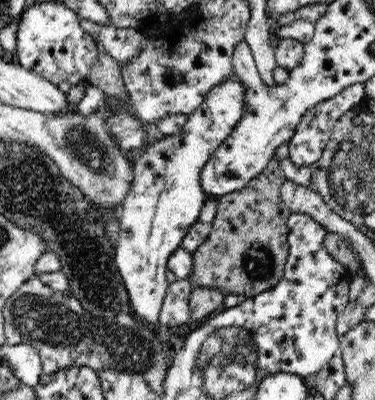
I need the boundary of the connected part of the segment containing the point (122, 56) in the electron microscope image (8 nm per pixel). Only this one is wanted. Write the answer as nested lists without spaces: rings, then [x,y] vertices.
[[[80,17],[80,25],[93,38],[101,40],[106,51],[120,65],[127,65],[127,61],[131,61],[137,55],[141,42],[148,36],[147,32],[134,28],[107,29],[83,17]]]

